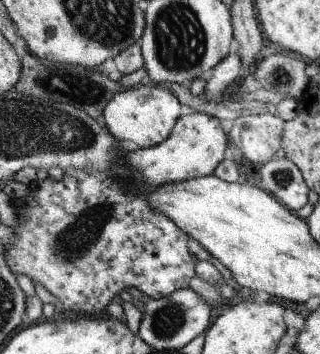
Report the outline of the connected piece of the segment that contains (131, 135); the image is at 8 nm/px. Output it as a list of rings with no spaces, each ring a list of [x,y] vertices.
[[[133,86],[131,90],[119,92],[111,98],[109,104],[105,105],[101,123],[113,134],[113,138],[134,142],[139,148],[151,148],[171,134],[175,122],[181,116],[181,105],[175,94],[165,87]]]

